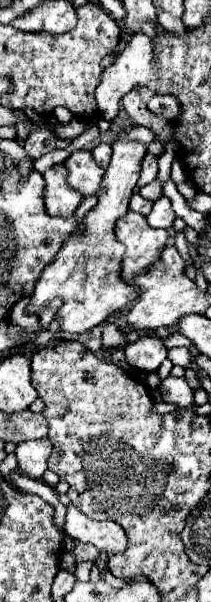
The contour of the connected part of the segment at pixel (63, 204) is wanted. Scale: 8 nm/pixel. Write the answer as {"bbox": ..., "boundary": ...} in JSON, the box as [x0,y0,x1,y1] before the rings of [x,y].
{"bbox":[43,164,83,218],"boundary":[[[57,164],[57,166],[51,166],[43,176],[47,182],[47,192],[45,192],[47,214],[61,216],[61,218],[73,216],[83,196],[79,190],[67,184],[67,168],[63,164]]]}

